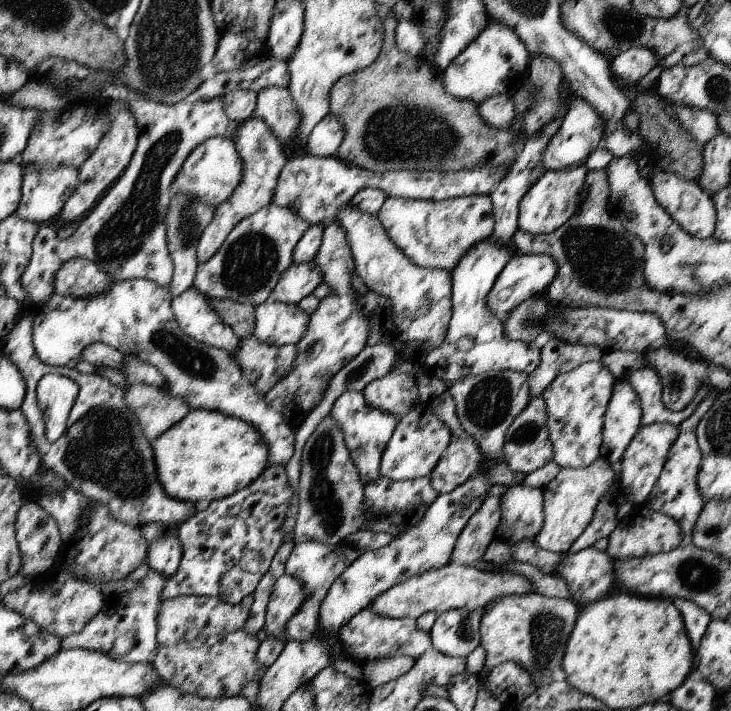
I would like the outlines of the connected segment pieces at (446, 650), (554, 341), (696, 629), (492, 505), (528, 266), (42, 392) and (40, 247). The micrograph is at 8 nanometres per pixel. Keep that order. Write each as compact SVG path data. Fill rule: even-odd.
M452 609L436 615L436 622L429 632L433 647L446 656L466 659L481 644L481 615L481 611L466 609Z
M549 338L540 351L538 368L528 375L531 396L542 396L550 383L562 373L588 361L600 361L604 352L596 346L582 346L582 344L568 344L560 338Z
M675 598L672 601L680 611L684 628L688 632L688 638L690 638L690 644L694 648L696 658L696 650L700 647L700 640L704 637L707 626L712 618L706 610L700 608L700 606L691 600Z
M487 496L456 539L450 562L466 565L482 560L490 542L496 539L499 511L500 497Z
M515 251L513 257L506 263L502 272L498 274L492 290L488 292L488 310L504 324L509 312L512 312L518 304L528 300L530 296L536 298L550 286L554 276L558 272L558 264L552 256L546 254L528 254Z
M50 373L39 382L36 396L48 442L56 442L67 429L68 414L78 402L79 384L66 376Z
M120 82L108 84L100 95L106 102L116 100L128 104L128 110L132 110L139 123L139 142L126 172L104 194L95 208L79 221L76 232L70 238L60 240L53 223L40 225L31 260L20 278L20 284L34 303L48 302L55 291L56 273L64 266L64 262L72 258L94 262L116 281L148 279L168 287L174 272L166 238L170 184L196 146L217 136L232 139L241 124L228 118L224 112L223 96L216 96L212 100L193 97L168 106L148 100L142 94L128 90Z

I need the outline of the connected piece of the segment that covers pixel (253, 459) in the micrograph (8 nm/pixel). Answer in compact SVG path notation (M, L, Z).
M191 409L164 434L151 442L152 454L164 492L176 500L206 504L226 498L252 484L268 467L268 444L260 432L218 410Z

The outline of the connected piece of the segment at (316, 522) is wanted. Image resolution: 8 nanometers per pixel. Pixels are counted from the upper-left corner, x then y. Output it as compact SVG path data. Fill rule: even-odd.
M328 414L322 418L316 430L308 436L302 448L300 482L298 483L298 516L294 526L296 543L317 540L318 542L337 545L346 536L358 531L388 532L394 538L403 533L402 528L391 519L375 518L368 522L368 516L362 512L363 490L360 473L350 456L344 442L344 434L338 422Z

